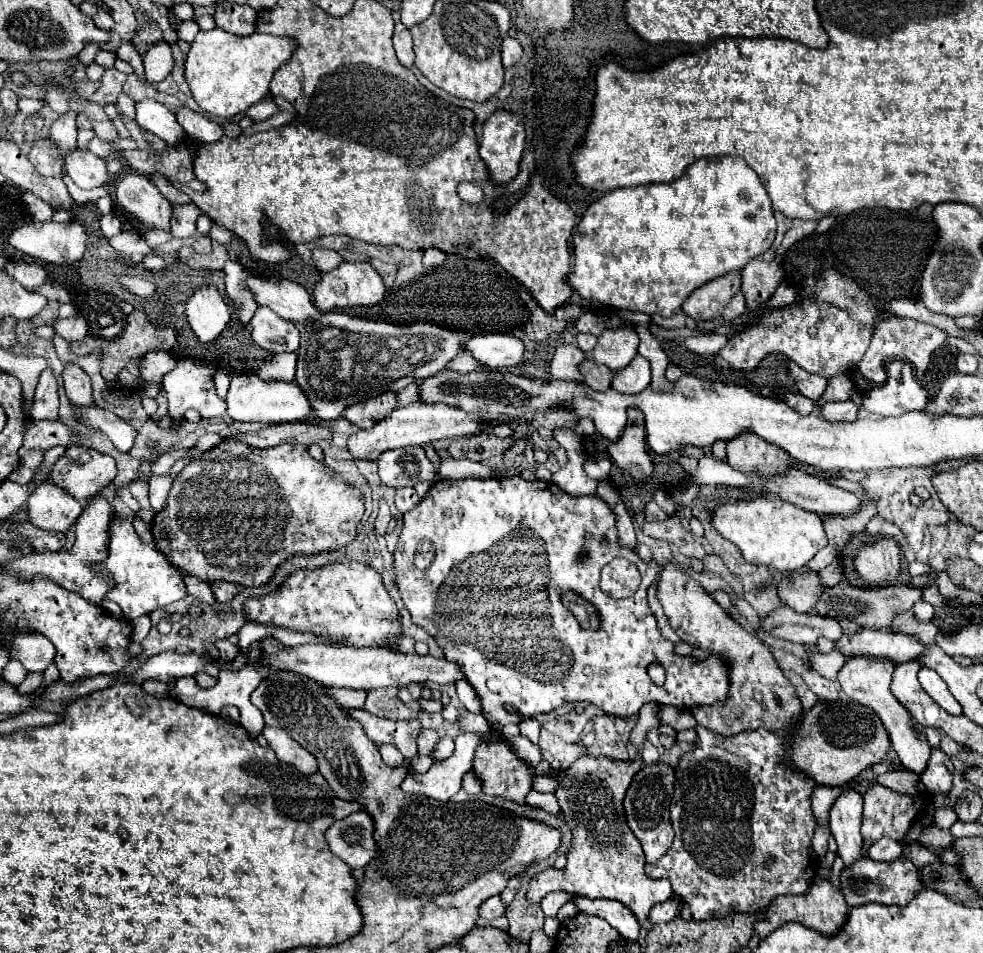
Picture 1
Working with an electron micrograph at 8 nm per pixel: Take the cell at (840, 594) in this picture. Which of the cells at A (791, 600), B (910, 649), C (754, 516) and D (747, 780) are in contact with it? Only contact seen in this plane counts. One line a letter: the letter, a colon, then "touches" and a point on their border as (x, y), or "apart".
A: touches (817, 599)
B: touches (874, 628)
C: apart
D: apart

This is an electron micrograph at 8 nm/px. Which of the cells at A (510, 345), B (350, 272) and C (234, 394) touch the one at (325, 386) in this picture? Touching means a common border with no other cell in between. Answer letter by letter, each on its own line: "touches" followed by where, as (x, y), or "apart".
A: touches (461, 344)
B: touches (322, 310)
C: touches (305, 395)

